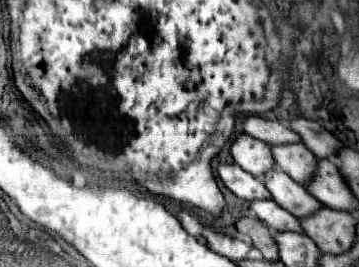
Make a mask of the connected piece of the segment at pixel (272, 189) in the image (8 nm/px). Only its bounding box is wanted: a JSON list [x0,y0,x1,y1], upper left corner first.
[263,170,321,218]

